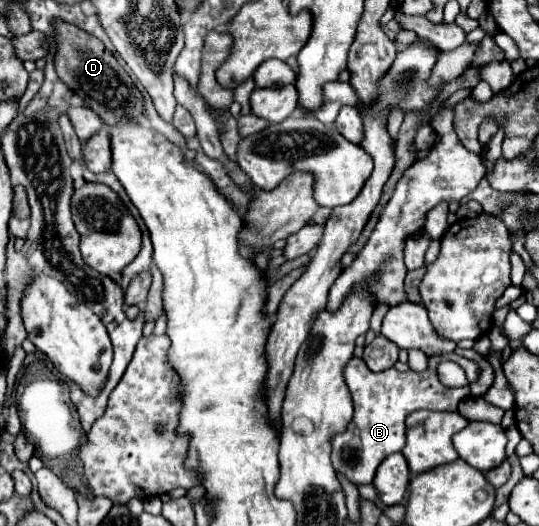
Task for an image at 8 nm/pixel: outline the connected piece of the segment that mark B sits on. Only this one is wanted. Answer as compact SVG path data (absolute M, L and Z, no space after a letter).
M457 353L429 357L427 369L421 373L417 373L413 369L409 369L407 373L401 373L395 367L375 373L375 371L369 371L369 367L363 363L363 359L359 359L359 357L349 359L349 363L345 365L343 377L345 377L345 383L347 383L351 395L353 395L355 413L353 413L353 419L349 421L347 429L333 435L333 439L331 439L331 449L333 449L331 461L333 461L335 471L347 475L355 485L371 483L379 463L387 455L403 449L403 445L405 445L405 419L409 413L413 413L417 409L457 411L459 401L469 397L469 385L445 387L437 379L437 365L441 361L455 361L465 371L469 383L477 379L479 367L473 361L469 361Z

